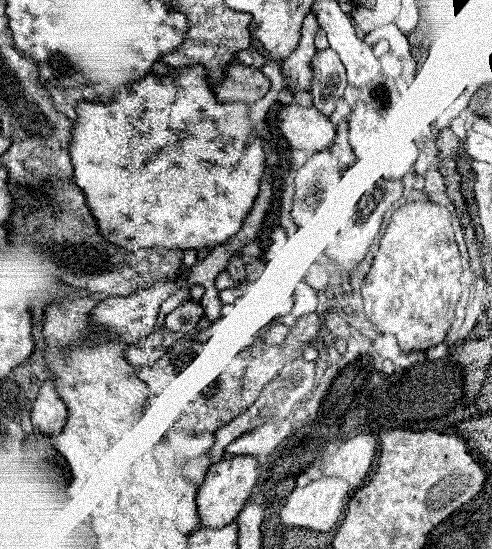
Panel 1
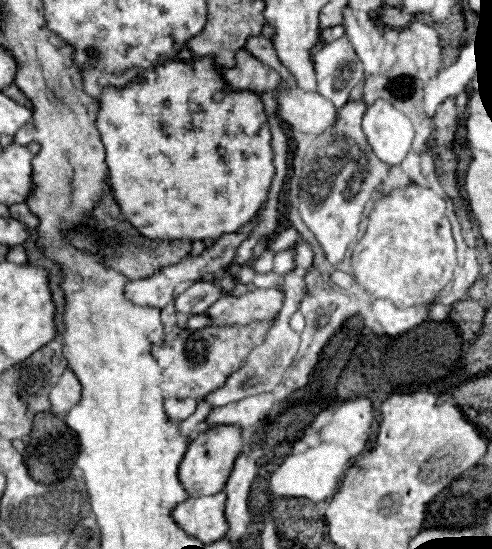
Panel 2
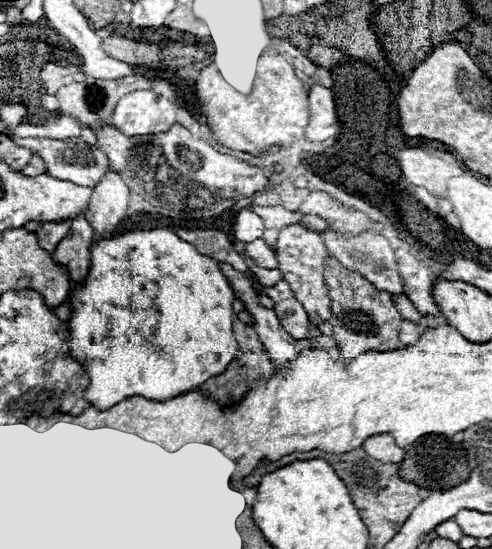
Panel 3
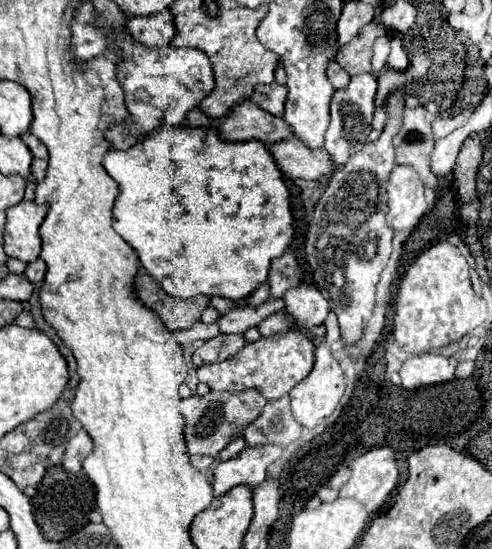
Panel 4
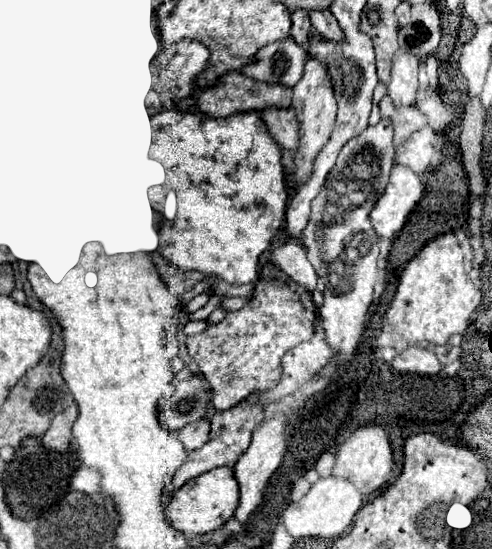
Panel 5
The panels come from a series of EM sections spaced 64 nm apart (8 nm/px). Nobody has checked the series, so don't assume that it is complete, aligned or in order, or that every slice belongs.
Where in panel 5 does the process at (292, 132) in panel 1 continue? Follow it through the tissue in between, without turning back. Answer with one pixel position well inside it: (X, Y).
(282, 125)

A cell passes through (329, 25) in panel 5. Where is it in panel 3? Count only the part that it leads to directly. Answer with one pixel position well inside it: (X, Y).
(35, 166)

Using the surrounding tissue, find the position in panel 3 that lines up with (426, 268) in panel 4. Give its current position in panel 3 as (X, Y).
(221, 101)

